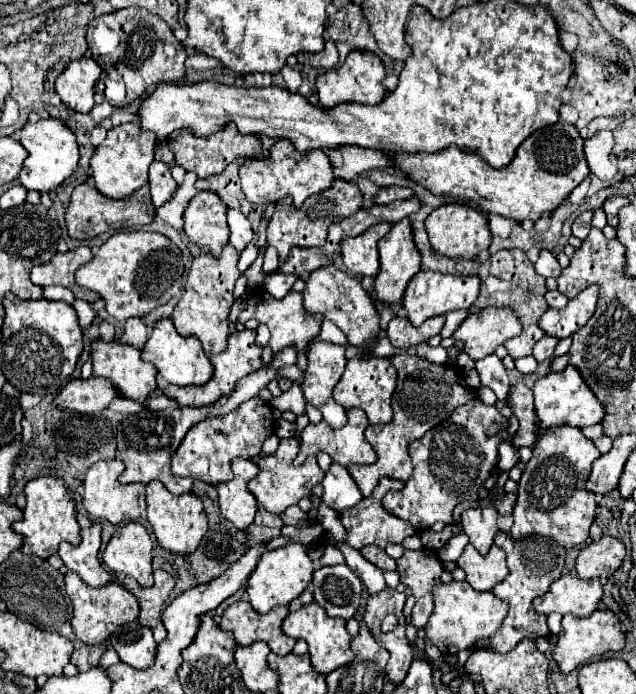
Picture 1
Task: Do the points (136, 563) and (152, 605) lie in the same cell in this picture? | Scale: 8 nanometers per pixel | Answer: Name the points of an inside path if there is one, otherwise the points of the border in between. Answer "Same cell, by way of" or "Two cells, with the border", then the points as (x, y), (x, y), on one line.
Two cells, with the border (126, 576), (133, 577), (133, 579), (135, 579), (135, 581), (137, 581), (137, 583), (141, 585), (141, 587), (149, 588), (154, 585), (154, 570)

